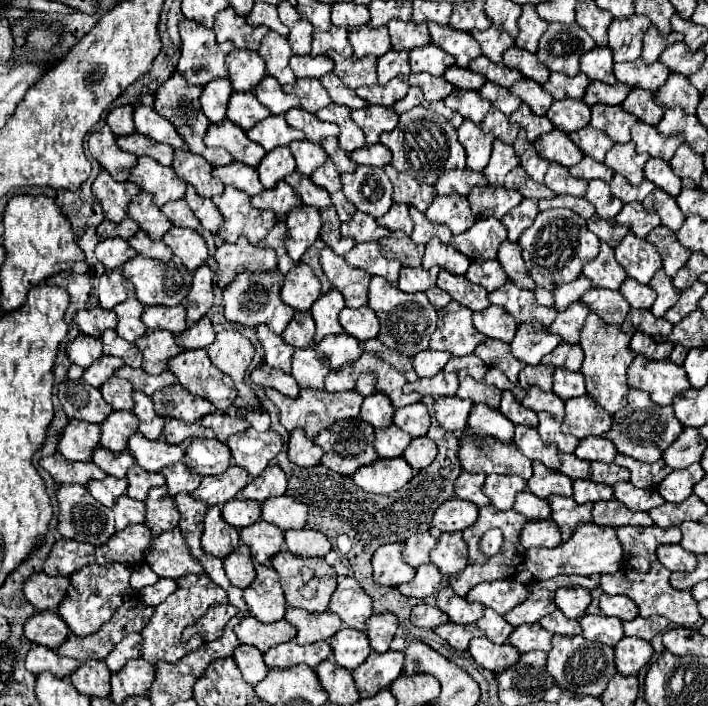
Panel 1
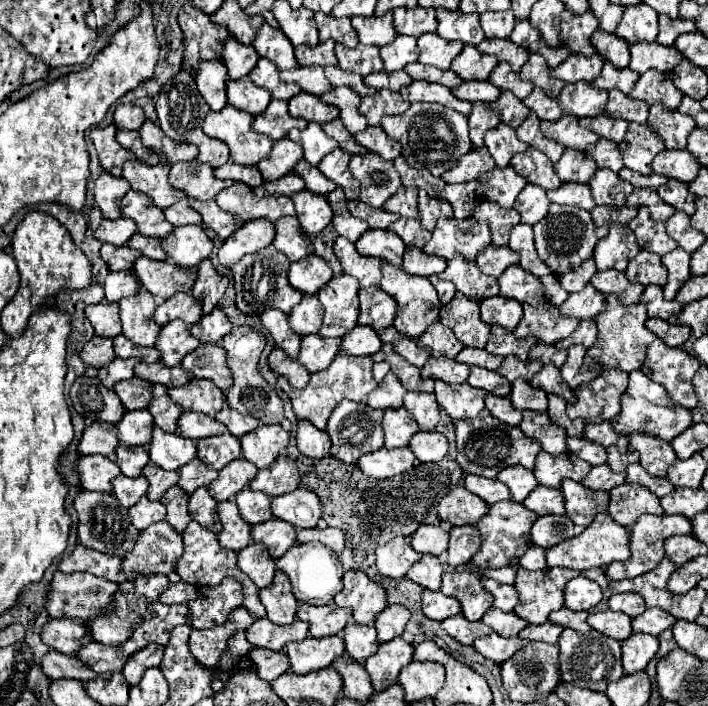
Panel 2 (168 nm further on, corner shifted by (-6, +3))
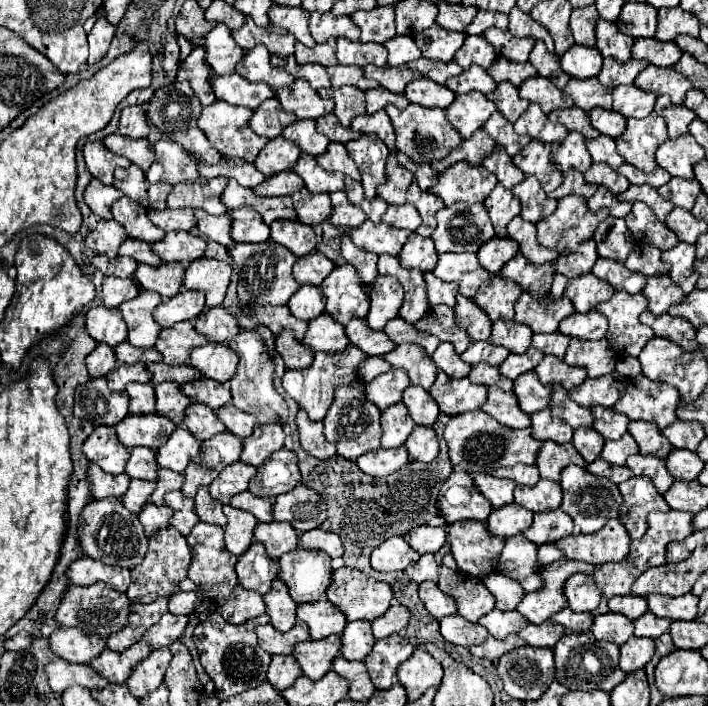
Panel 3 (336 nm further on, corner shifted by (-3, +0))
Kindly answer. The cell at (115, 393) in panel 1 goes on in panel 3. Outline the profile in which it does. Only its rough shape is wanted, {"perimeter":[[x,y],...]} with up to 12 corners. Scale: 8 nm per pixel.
{"perimeter":[[130,383],[130,413],[156,413],[152,383]]}

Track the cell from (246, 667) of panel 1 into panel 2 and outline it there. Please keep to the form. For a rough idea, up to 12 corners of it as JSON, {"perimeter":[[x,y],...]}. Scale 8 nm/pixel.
{"perimeter":[[253,648],[259,678],[273,682],[289,670],[285,652]]}

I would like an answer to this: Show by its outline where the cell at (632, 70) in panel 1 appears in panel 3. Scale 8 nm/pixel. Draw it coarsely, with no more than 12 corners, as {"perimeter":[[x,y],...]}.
{"perimeter":[[636,39],[632,59],[672,67],[682,51],[674,41]]}

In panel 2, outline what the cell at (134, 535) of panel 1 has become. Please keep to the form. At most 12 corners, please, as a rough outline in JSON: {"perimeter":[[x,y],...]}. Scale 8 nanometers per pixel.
{"perimeter":[[171,524],[145,528],[123,558],[125,574],[171,574],[183,536]]}

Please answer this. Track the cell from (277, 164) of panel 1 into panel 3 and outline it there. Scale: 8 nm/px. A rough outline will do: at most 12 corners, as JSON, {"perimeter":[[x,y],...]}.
{"perimeter":[[278,137],[266,143],[254,165],[272,177],[290,171],[300,157],[294,143]]}

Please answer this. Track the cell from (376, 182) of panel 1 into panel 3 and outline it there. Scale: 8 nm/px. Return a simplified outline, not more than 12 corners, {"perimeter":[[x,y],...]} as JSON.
{"perimeter":[[376,135],[346,143],[364,197],[386,183],[390,149]]}

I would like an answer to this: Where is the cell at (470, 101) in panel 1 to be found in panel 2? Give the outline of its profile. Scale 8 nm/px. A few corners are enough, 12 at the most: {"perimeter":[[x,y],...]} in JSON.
{"perimeter":[[465,80],[453,94],[467,102],[495,102],[489,80]]}

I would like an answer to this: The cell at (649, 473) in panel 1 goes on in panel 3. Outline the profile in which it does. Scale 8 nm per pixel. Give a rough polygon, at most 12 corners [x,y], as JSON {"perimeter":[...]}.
{"perimeter":[[630,421],[628,433],[640,455],[664,461],[670,441],[654,423]]}

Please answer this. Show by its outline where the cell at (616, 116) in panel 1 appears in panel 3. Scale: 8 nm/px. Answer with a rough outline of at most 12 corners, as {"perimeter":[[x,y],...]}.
{"perimeter":[[634,85],[612,91],[612,111],[624,117],[648,117],[656,95]]}

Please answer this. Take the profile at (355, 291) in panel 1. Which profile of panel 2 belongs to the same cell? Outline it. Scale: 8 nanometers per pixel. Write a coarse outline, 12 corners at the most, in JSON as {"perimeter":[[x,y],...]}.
{"perimeter":[[351,240],[335,242],[335,256],[361,288],[379,286],[381,260],[361,256]]}

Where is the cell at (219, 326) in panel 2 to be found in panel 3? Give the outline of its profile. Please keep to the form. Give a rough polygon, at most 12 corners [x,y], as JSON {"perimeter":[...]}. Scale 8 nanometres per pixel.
{"perimeter":[[224,307],[204,309],[194,319],[208,343],[226,343],[240,331]]}

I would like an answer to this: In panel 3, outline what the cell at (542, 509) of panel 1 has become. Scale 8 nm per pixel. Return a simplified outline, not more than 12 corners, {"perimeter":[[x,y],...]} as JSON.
{"perimeter":[[558,483],[518,485],[514,503],[532,513],[560,509]]}

